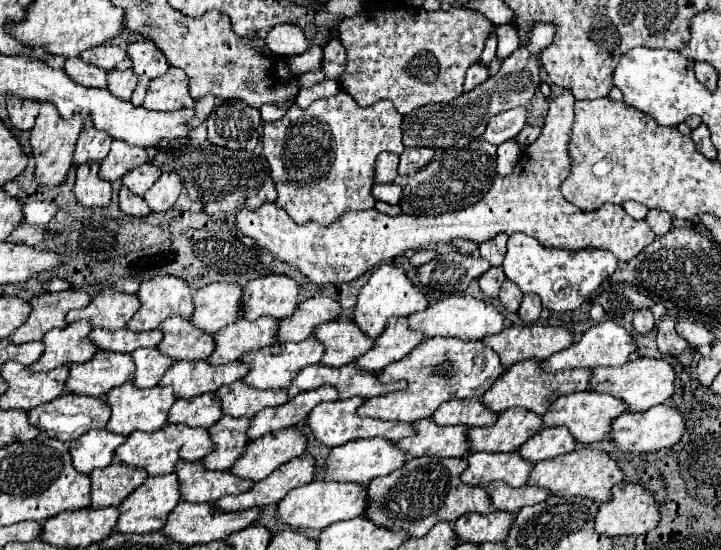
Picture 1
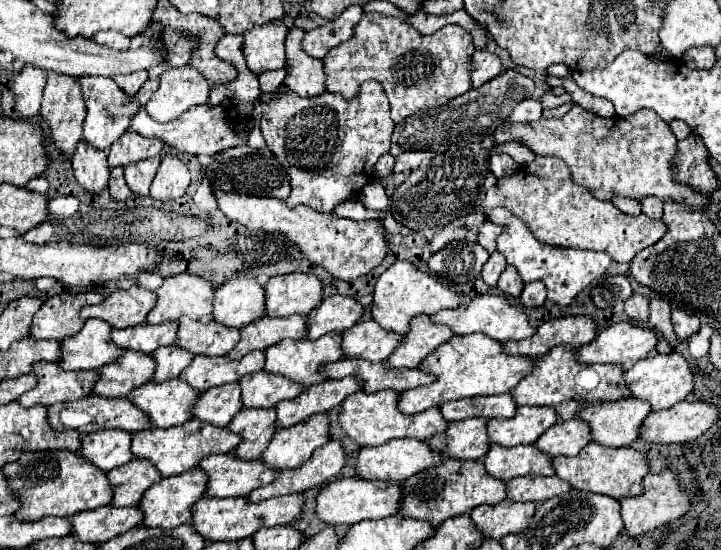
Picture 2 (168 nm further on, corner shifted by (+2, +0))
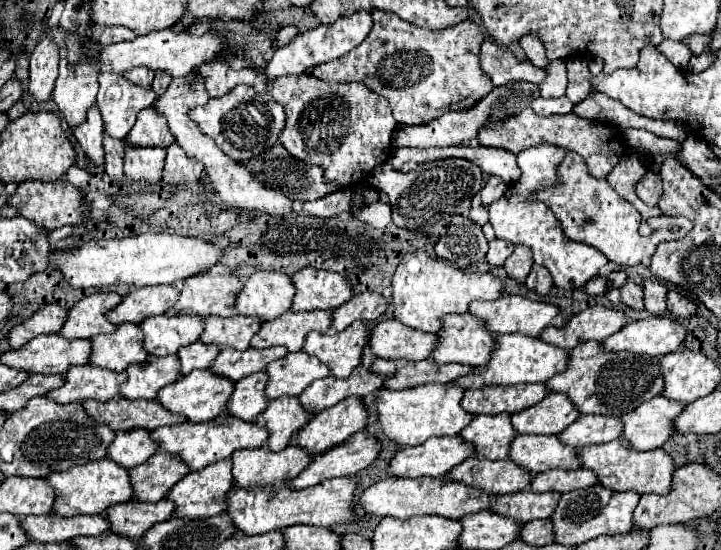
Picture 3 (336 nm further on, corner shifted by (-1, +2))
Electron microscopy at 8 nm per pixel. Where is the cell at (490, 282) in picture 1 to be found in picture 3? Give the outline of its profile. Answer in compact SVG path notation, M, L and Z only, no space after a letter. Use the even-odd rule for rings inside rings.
M494 239L494 241L490 241L490 249L486 253L486 261L492 267L500 267L500 265L504 265L504 261L510 257L512 251L514 251L514 245L510 241Z

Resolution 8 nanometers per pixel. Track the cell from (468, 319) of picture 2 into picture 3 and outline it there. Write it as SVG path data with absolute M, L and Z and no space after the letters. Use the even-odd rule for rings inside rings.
M504 295L498 301L474 301L470 305L470 313L482 317L486 321L488 329L492 333L496 333L496 335L502 335L502 333L524 333L524 335L540 337L546 327L552 327L556 323L558 323L558 327L564 327L568 323L568 319L564 319L562 311L556 305L544 303L544 301L532 301L528 297L522 297L522 295Z

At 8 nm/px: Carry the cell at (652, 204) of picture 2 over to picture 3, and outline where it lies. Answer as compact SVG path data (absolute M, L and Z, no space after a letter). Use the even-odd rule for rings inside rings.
M648 171L636 185L636 195L646 203L646 205L658 205L656 201L662 195L662 179Z

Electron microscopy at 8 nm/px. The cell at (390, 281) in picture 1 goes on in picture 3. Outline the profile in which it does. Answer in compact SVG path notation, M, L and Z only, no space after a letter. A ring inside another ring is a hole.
M426 251L408 253L398 265L392 279L392 305L394 317L412 329L438 333L442 329L442 317L448 313L466 313L476 299L500 299L504 283L494 273L468 273L448 261L432 259Z

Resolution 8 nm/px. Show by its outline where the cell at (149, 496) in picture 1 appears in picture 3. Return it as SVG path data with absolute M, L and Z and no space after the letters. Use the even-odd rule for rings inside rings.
M220 461L218 465L210 465L202 471L192 471L186 479L178 481L174 489L170 489L168 499L176 503L174 517L190 517L190 519L204 519L204 517L214 517L220 515L222 511L228 509L226 495L234 487L232 479L232 461Z

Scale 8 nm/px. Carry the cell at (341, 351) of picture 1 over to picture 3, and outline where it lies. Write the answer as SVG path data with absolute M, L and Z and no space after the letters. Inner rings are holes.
M382 321L372 329L370 347L380 359L428 359L438 343L438 335L410 329L400 321Z

